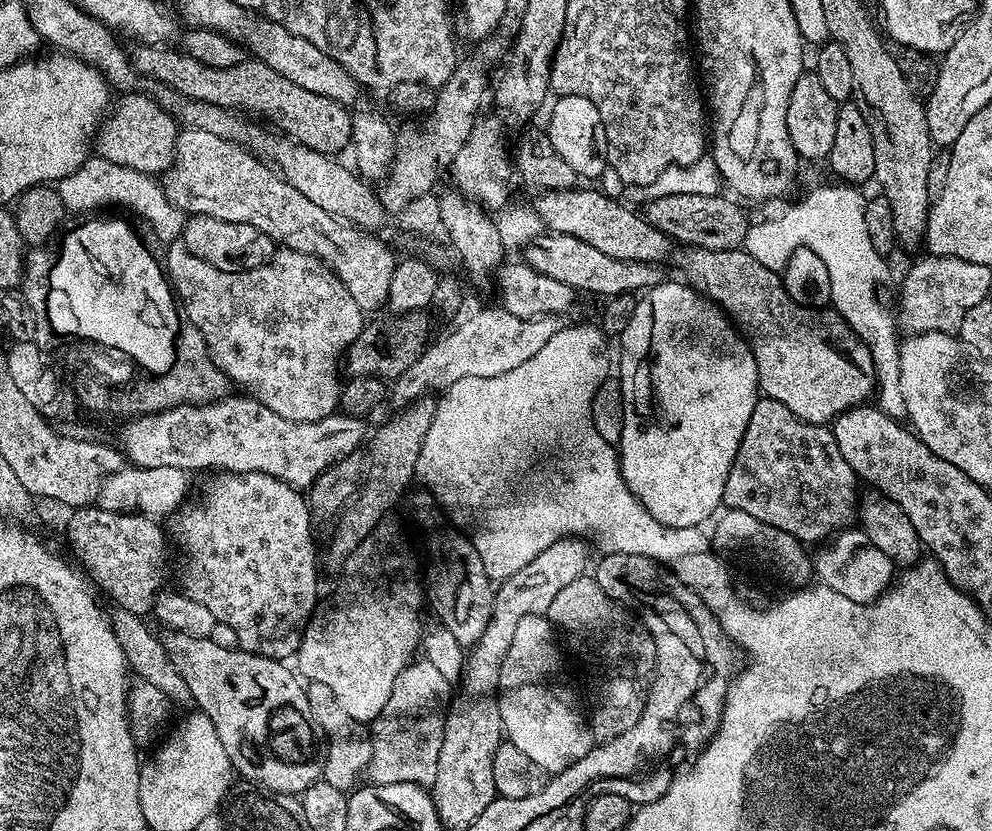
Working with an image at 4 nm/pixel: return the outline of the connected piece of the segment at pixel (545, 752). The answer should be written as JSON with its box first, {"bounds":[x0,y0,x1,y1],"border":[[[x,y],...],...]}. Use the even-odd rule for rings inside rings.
{"bounds":[500,615,594,774],"border":[[[547,615],[527,616],[522,618],[522,622],[518,622],[518,626],[514,629],[514,638],[510,638],[510,650],[506,650],[506,662],[502,662],[502,674],[500,675],[500,713],[502,714],[502,722],[504,723],[504,736],[507,743],[518,746],[518,750],[522,750],[522,754],[526,754],[535,764],[539,766],[543,772],[555,774],[566,770],[574,762],[578,762],[582,758],[586,758],[586,754],[594,747],[594,737],[589,721],[580,713],[580,704],[576,701],[576,692],[568,685],[568,680],[564,677],[564,660],[560,657],[560,648],[556,645],[556,636],[558,640],[558,632]]]}

